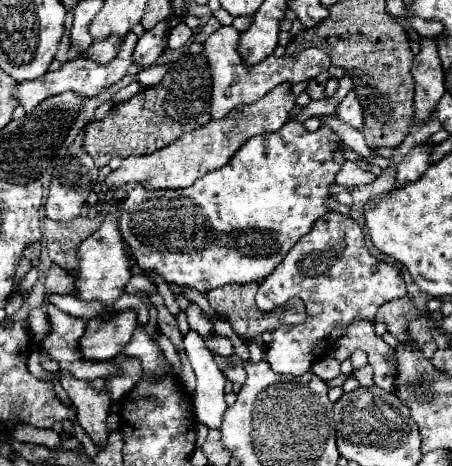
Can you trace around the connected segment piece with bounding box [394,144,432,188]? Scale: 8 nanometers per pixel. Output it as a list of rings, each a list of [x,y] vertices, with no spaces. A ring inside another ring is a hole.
[[[426,144],[412,148],[402,158],[402,162],[396,166],[396,186],[394,188],[402,188],[402,184],[406,184],[406,182],[416,182],[430,166],[428,164],[430,154],[432,154],[432,148],[428,148]]]

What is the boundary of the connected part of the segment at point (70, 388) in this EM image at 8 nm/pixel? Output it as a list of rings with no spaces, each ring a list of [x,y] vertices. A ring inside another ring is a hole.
[[[60,372],[60,384],[78,410],[78,424],[82,430],[92,438],[94,444],[104,448],[110,434],[106,424],[112,404],[110,394],[94,390],[88,380],[76,380],[70,372]]]

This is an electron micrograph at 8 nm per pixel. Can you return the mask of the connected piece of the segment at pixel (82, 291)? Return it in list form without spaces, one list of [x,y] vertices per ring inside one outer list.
[[[110,212],[100,226],[98,232],[94,232],[90,238],[86,238],[80,248],[78,248],[78,258],[80,258],[80,270],[78,270],[78,298],[82,300],[100,300],[106,306],[112,306],[116,298],[122,296],[124,286],[130,280],[130,260],[126,254],[126,244],[120,236],[118,230],[118,218],[114,212]]]

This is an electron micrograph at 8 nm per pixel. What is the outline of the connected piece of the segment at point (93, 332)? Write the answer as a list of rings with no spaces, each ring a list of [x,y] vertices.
[[[128,308],[112,316],[112,320],[92,318],[88,320],[86,334],[80,340],[80,352],[88,360],[112,360],[130,342],[138,326],[136,310]]]

